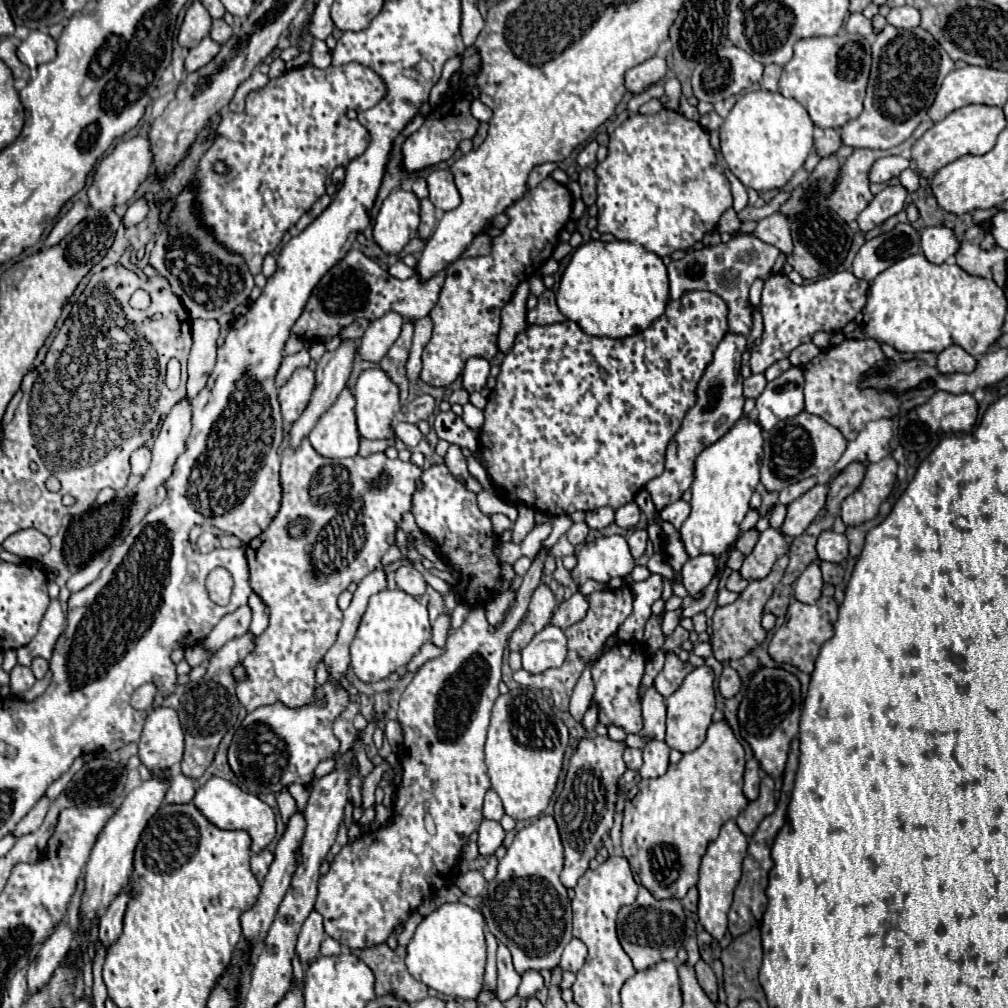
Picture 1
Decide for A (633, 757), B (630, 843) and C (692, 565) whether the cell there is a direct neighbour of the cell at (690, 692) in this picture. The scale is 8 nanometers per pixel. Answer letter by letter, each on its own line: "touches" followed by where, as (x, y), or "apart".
A: apart
B: touches (701, 742)
C: apart

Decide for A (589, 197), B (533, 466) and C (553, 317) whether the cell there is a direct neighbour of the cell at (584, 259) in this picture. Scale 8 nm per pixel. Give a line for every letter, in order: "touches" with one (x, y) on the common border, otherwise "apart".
A: apart
B: touches (614, 337)
C: touches (557, 305)

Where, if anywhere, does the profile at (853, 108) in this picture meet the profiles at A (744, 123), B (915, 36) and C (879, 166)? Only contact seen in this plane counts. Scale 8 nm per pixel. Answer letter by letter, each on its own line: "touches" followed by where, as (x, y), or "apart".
A: touches (801, 105)
B: touches (865, 88)
C: apart

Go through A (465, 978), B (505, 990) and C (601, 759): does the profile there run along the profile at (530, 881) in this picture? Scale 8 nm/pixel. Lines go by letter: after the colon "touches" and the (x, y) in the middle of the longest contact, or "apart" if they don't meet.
A: touches (482, 916)
B: touches (510, 954)
C: touches (563, 852)

